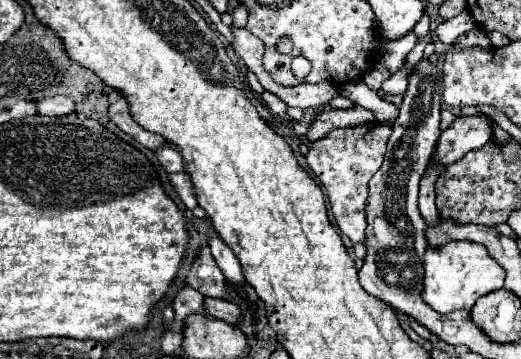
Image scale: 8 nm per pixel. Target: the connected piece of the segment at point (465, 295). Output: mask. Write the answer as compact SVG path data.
M448 242L442 248L428 248L424 254L422 298L440 314L448 314L452 310L470 310L480 296L502 288L504 276L504 268L488 254L484 246L474 242Z

